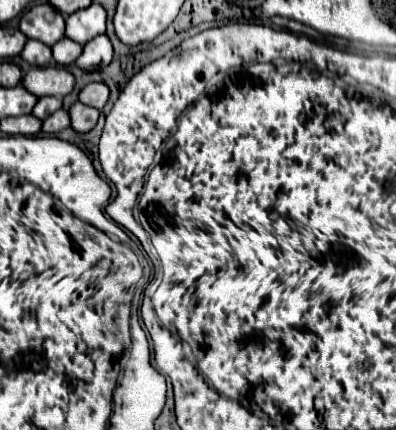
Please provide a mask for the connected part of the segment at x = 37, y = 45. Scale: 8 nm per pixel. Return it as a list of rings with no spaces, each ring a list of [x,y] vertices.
[[[29,40],[21,52],[23,60],[27,60],[33,66],[49,66],[53,64],[53,56],[51,56],[51,48],[41,44],[39,40]]]

